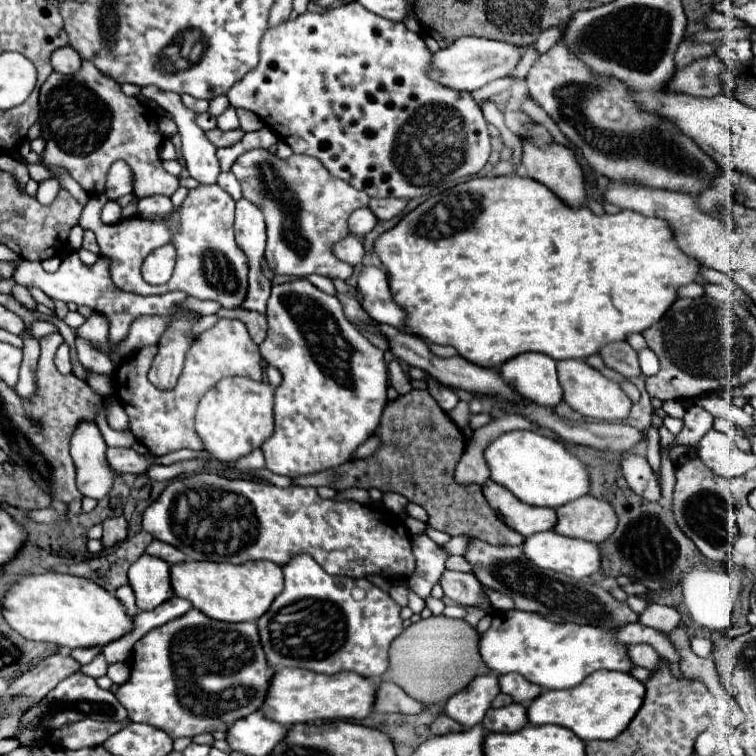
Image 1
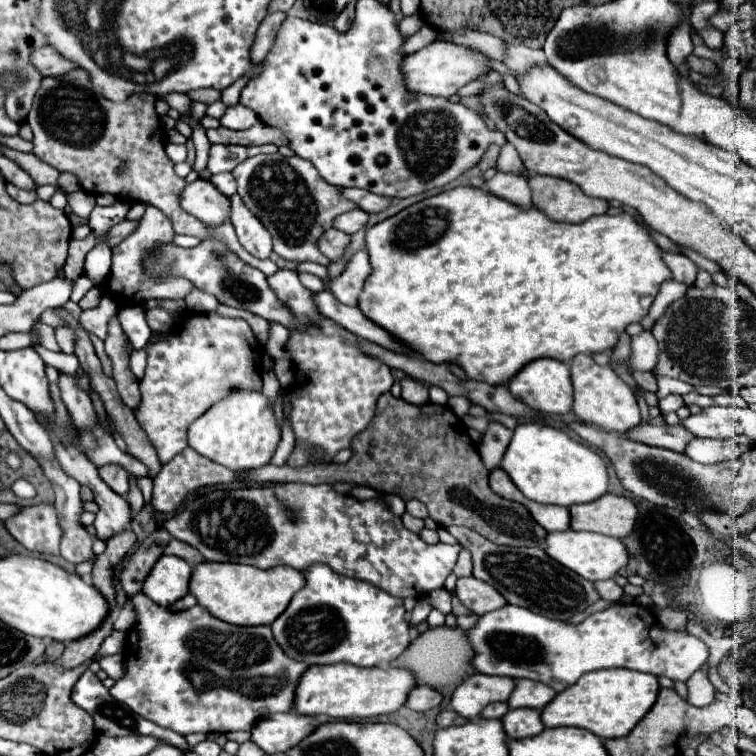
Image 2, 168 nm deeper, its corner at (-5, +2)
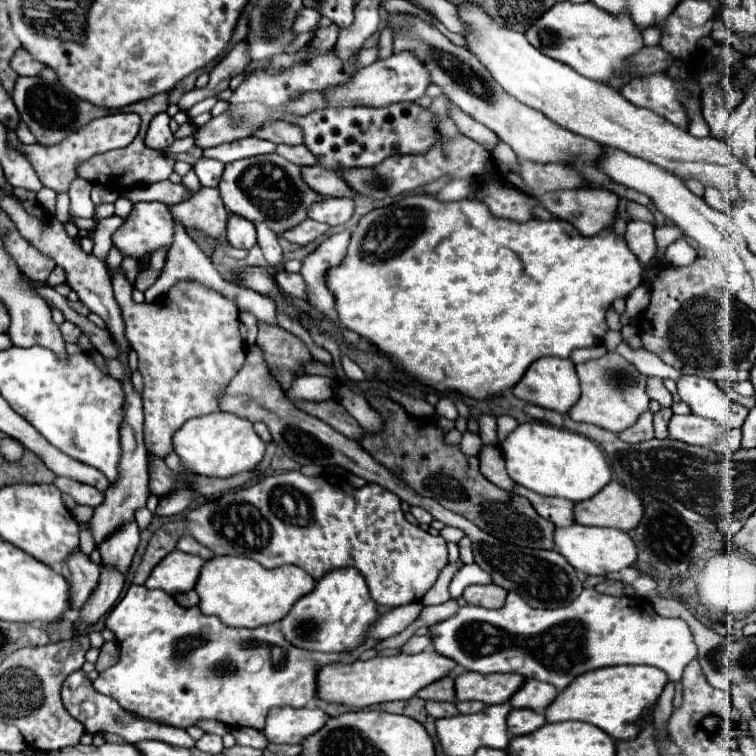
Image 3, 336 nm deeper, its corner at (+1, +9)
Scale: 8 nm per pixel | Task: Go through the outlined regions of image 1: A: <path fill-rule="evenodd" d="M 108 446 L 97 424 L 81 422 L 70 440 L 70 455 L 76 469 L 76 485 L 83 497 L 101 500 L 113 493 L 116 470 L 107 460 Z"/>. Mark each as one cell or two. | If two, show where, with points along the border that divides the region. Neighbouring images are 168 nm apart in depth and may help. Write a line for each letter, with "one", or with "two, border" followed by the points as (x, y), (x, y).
A: one

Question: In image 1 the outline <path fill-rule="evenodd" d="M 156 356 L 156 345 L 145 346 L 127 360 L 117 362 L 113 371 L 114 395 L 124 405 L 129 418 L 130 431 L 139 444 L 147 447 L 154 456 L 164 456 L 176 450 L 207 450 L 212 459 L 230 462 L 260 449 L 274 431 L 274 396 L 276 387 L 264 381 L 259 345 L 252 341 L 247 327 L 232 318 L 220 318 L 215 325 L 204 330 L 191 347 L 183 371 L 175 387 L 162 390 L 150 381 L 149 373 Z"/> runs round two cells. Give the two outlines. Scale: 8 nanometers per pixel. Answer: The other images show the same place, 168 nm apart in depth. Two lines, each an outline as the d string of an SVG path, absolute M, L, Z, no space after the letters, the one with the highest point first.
M220 318L215 325L197 336L176 385L170 390L159 389L150 381L149 373L155 356L156 345L140 348L127 360L117 362L112 375L114 395L124 405L130 431L139 444L143 444L158 457L182 448L204 450L203 442L195 430L196 411L202 396L219 379L246 376L261 381L265 373L261 367L259 345L252 341L243 322L232 318Z
M226 376L226 378L219 379L217 383L209 389L206 394L204 394L199 402L196 416L195 416L195 430L200 436L200 440L203 442L204 450L207 450L212 455L212 459L217 459L220 461L230 462L238 460L239 458L249 454L253 449L260 449L262 443L271 437L274 431L274 396L276 387L272 384L264 381L257 381L246 376Z

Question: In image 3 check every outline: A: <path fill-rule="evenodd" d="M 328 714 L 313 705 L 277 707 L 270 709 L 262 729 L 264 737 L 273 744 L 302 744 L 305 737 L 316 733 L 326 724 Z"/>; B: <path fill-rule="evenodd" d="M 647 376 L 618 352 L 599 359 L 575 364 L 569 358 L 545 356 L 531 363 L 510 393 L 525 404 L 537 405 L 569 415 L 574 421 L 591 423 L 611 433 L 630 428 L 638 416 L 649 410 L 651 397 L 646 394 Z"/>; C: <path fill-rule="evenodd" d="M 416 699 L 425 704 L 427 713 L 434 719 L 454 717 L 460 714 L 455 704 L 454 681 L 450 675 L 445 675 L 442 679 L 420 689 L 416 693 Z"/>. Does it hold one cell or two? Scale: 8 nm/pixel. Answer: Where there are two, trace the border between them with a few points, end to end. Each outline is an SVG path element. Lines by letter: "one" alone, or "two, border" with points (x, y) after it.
A: one
B: two, border (575, 364), (574, 368), (579, 380), (580, 394), (567, 413)
C: two, border (423, 702), (431, 699), (454, 703)

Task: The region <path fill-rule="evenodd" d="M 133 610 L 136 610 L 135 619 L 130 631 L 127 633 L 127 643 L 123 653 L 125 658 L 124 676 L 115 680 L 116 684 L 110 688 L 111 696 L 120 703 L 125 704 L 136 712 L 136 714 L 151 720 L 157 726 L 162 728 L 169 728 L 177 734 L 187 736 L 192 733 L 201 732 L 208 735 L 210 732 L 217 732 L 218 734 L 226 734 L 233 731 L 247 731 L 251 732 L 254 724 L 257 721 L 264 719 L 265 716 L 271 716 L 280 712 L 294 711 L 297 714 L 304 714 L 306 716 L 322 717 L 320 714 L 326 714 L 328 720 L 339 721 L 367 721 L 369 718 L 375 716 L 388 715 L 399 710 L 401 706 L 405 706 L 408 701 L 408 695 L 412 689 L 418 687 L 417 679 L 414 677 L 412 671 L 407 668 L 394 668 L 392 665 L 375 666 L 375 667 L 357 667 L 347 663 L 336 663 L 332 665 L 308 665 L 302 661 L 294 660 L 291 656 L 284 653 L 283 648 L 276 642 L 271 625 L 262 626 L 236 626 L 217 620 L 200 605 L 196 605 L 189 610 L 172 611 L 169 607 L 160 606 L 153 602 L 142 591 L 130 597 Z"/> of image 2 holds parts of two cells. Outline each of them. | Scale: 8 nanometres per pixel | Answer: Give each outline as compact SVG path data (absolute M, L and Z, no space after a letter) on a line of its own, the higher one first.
M142 591L130 597L135 619L127 633L123 653L124 676L115 680L111 696L136 714L157 726L187 736L201 732L226 734L233 731L251 732L257 721L280 712L293 711L296 687L310 665L294 660L276 642L271 625L236 626L217 620L200 605L189 610L172 611L153 602Z
M347 663L310 665L296 687L293 711L317 718L326 714L328 720L367 721L405 706L410 691L416 687L417 679L407 668L392 665L357 667Z

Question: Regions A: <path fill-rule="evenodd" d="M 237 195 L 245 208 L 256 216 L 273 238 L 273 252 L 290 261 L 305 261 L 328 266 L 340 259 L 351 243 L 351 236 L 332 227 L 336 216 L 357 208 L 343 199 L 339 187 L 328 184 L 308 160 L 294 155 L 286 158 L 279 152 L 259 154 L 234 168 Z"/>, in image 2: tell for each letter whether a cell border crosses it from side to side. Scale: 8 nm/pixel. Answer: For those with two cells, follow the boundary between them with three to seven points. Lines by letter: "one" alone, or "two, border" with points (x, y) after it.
A: two, border (331, 227), (328, 227), (319, 236), (316, 243), (316, 247), (330, 261)

